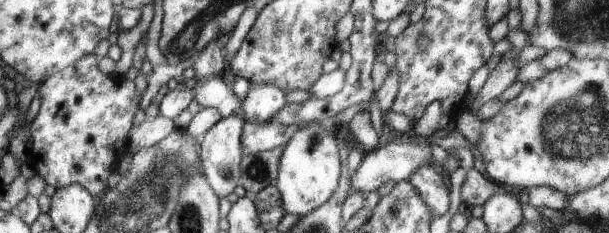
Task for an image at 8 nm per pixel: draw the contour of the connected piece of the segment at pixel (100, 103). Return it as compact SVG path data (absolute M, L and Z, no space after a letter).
M89 53L70 63L65 69L59 70L59 73L53 73L40 84L41 106L26 132L33 144L29 149L31 165L34 171L43 177L46 185L53 185L58 190L78 183L92 193L93 197L104 193L109 174L118 167L118 162L128 151L128 133L133 127L133 119L142 100L133 80L128 80L121 74L103 74L97 64L97 56Z

